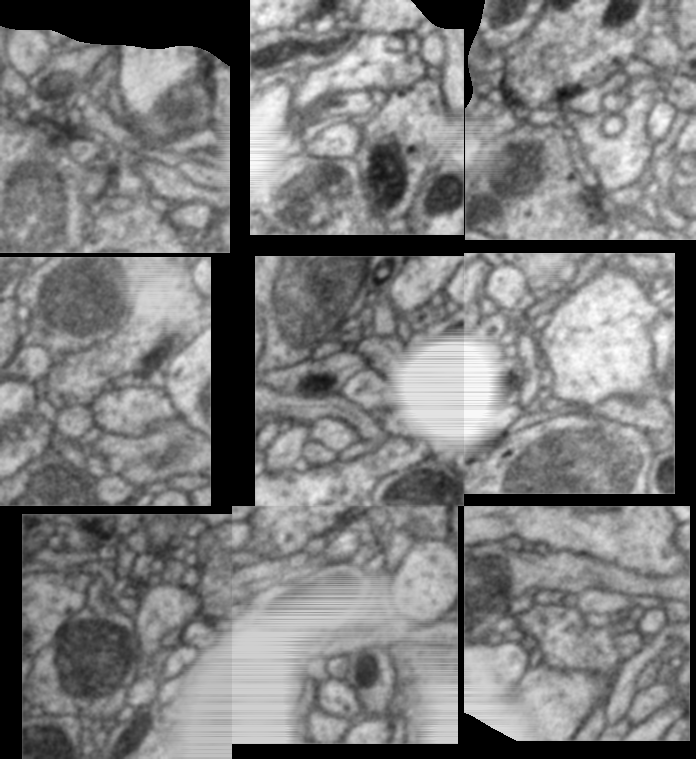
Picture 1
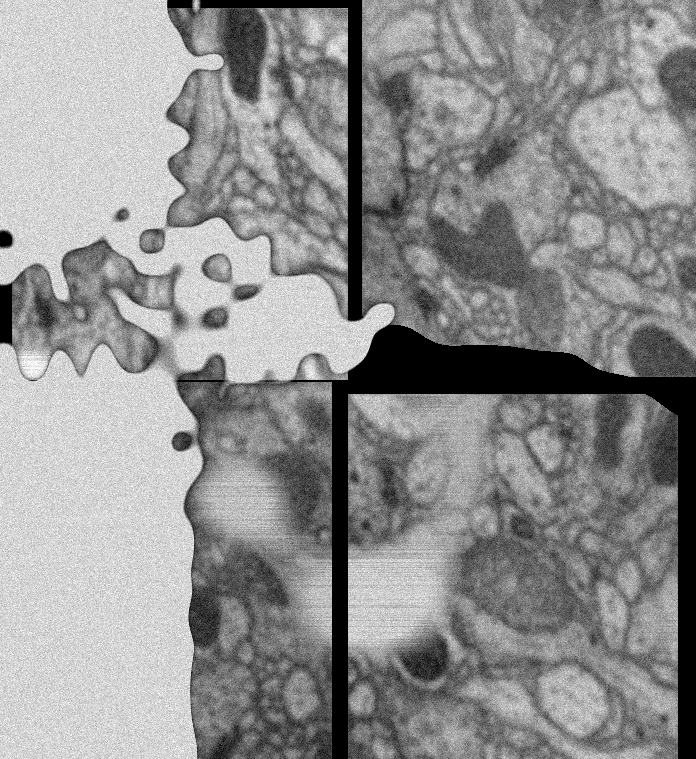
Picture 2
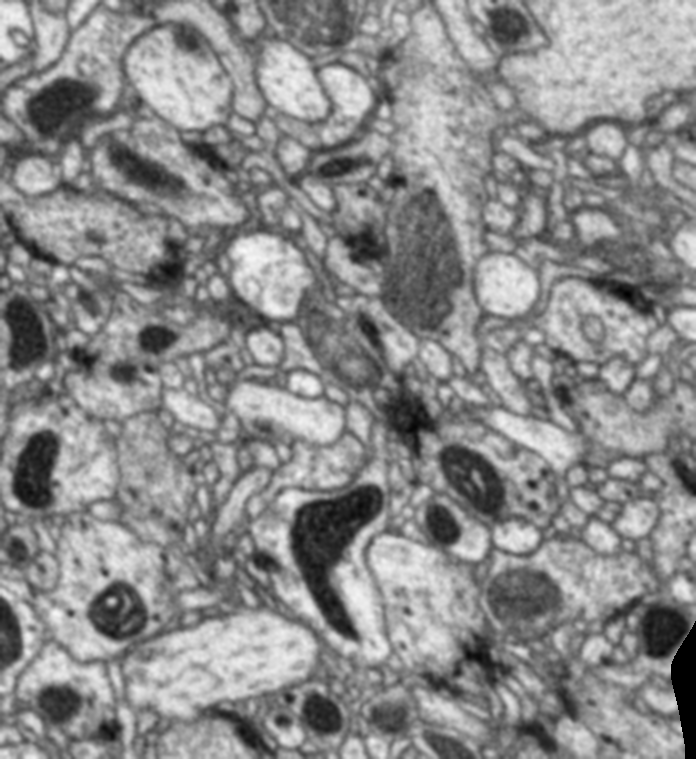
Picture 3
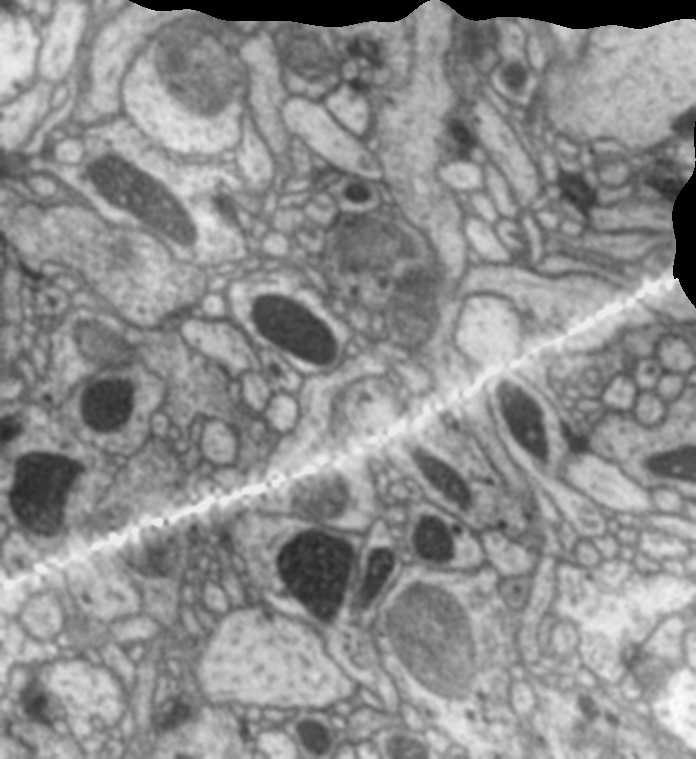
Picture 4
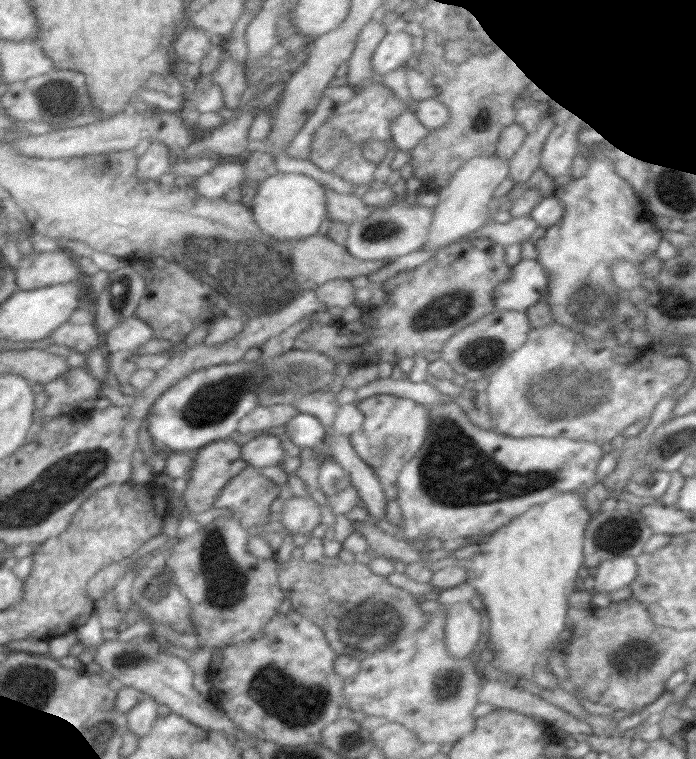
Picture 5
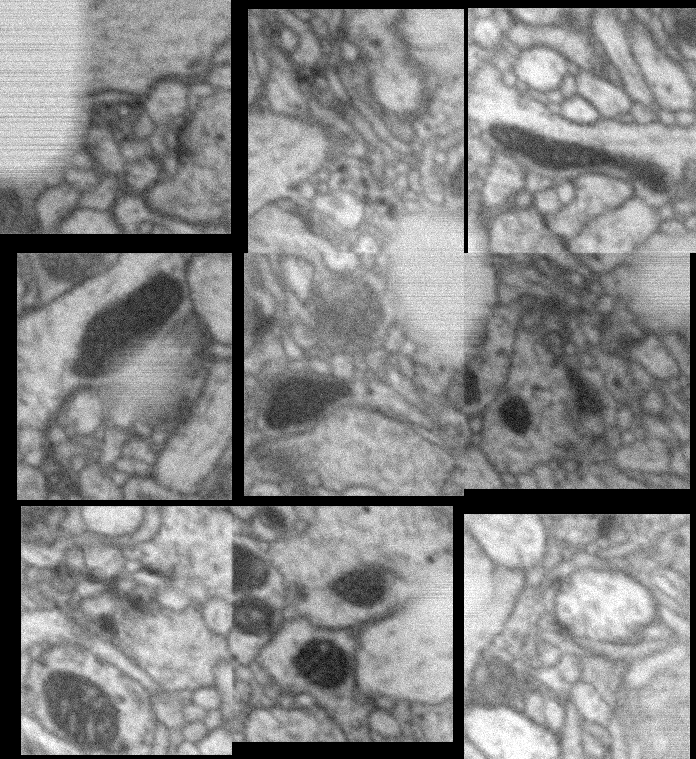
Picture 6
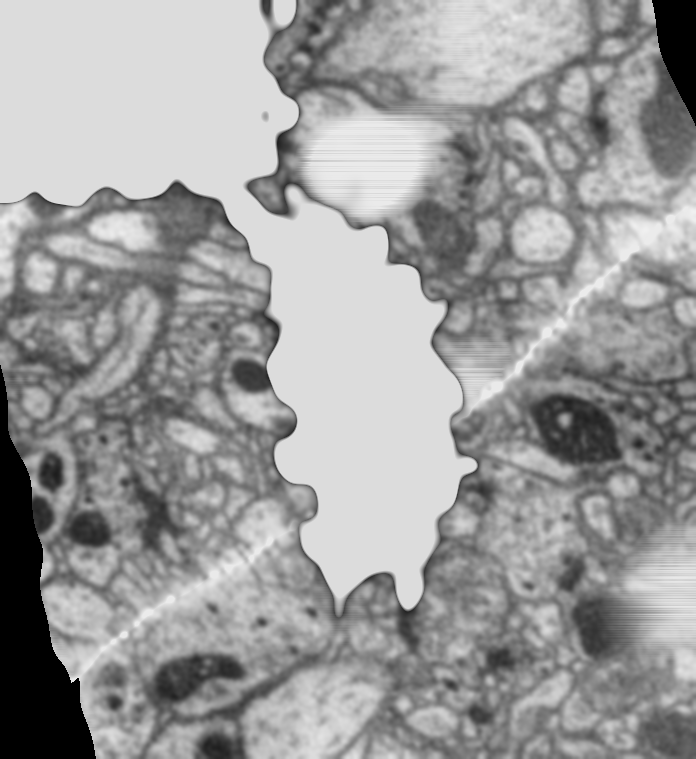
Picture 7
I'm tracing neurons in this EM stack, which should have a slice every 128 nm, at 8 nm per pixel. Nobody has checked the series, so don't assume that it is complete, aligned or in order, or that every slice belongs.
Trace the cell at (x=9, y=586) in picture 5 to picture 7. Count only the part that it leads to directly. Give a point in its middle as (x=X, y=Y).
(x=37, y=276)

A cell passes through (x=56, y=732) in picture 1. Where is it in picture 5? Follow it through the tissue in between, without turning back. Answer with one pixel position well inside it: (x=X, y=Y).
(x=477, y=352)

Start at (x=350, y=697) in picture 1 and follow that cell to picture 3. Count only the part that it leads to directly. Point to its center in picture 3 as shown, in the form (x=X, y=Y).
(x=616, y=373)

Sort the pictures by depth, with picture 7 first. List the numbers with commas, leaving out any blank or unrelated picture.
7, 6, 3, 5, 4, 2, 1

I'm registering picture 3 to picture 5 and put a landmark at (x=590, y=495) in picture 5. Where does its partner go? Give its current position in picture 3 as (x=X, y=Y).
(x=344, y=672)

